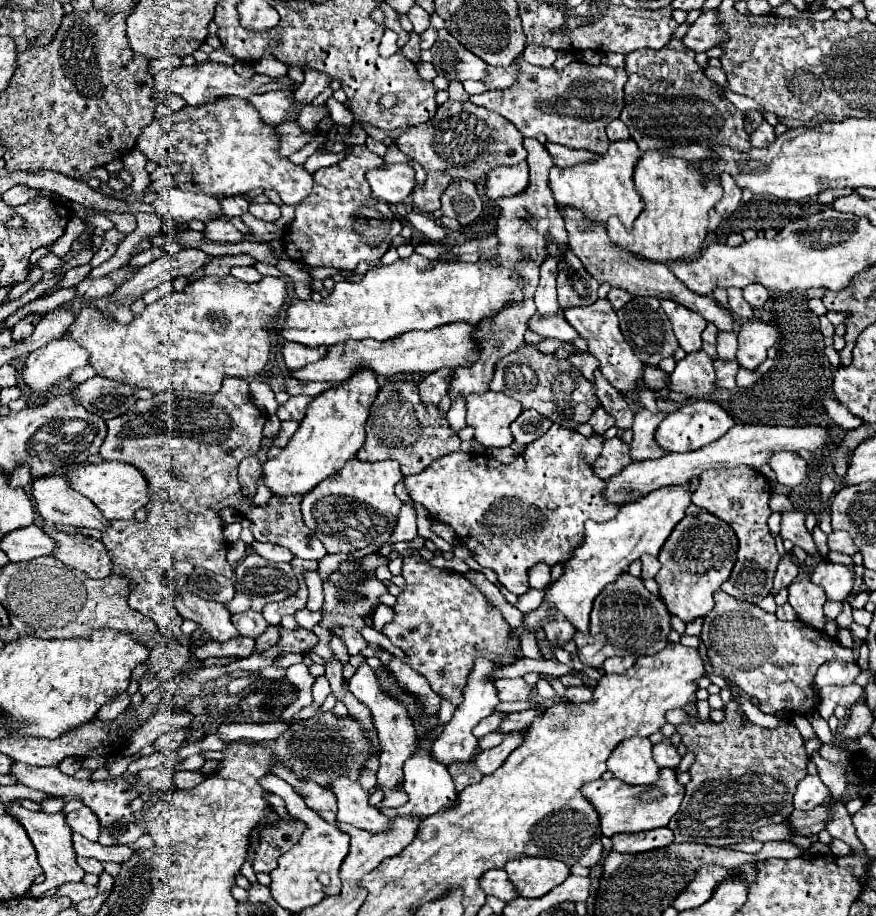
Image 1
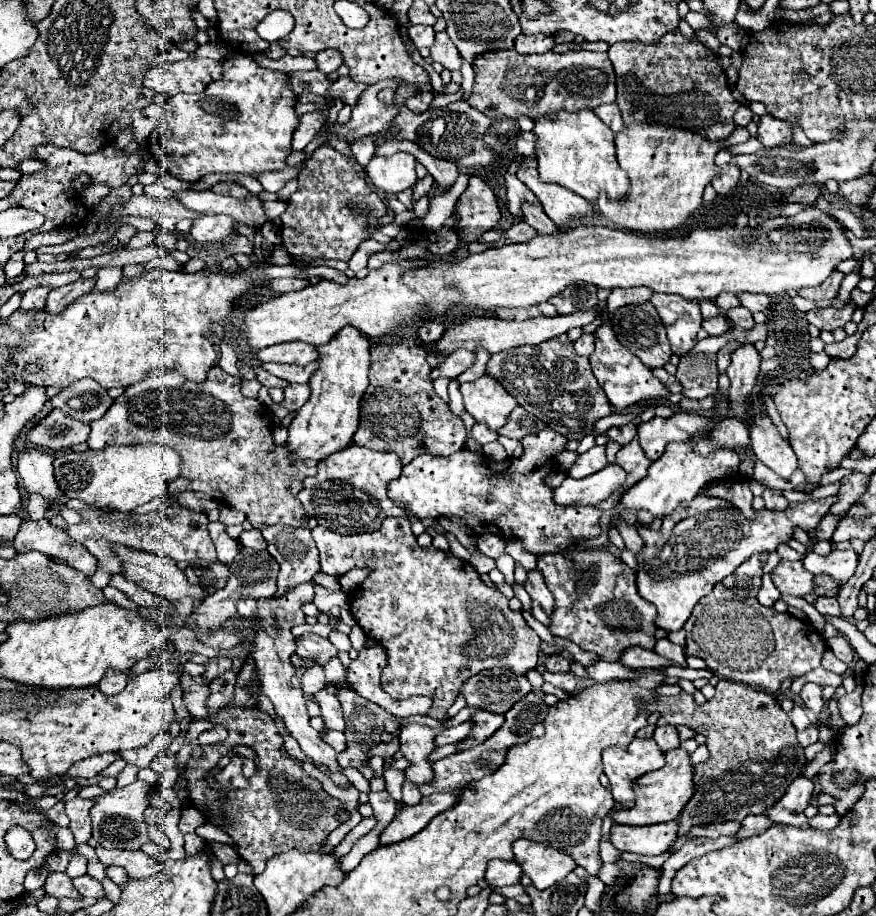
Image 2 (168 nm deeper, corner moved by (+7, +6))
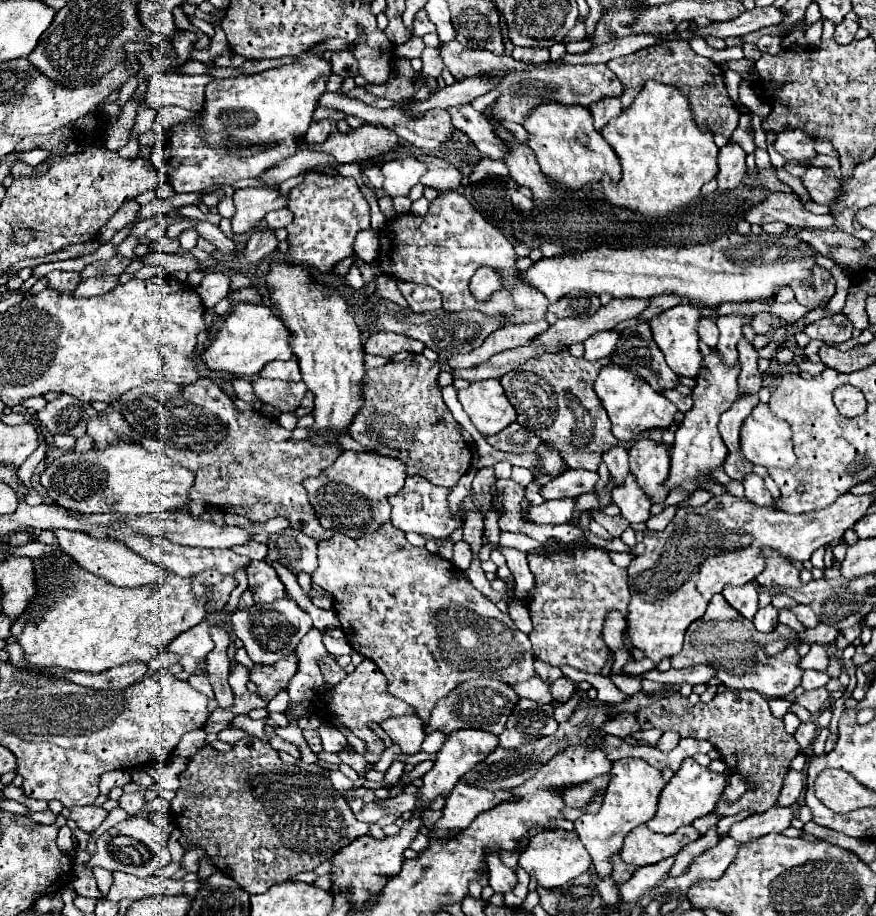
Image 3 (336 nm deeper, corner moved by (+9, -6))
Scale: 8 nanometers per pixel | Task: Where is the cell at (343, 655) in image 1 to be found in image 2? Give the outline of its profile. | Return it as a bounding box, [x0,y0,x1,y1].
[325,656,345,684]

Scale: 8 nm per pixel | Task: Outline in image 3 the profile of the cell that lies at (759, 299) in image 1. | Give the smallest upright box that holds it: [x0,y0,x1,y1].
[751,312,773,334]

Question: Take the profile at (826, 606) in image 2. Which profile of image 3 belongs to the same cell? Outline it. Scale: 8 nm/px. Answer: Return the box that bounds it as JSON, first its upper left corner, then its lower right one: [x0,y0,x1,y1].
[789,606,819,628]

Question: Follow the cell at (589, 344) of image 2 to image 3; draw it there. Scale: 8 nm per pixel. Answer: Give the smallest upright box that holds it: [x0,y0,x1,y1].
[583,330,619,360]

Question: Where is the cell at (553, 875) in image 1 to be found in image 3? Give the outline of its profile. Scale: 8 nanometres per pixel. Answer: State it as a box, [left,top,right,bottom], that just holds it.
[519,828,591,888]

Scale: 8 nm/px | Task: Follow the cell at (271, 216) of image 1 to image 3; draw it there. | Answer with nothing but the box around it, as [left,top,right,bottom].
[265,208,293,228]

